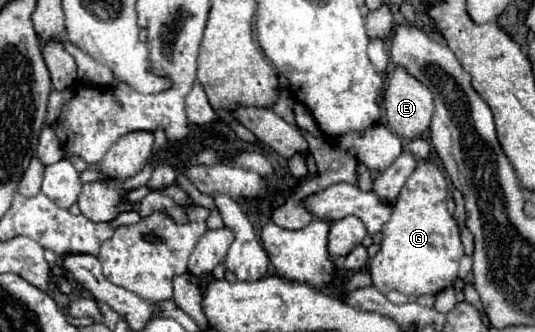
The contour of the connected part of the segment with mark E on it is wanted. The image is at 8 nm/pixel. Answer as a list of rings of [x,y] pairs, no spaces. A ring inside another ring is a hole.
[[[396,67],[394,73],[390,75],[388,83],[386,83],[384,109],[386,109],[386,115],[384,115],[386,117],[386,125],[388,125],[390,131],[394,131],[396,135],[400,135],[404,139],[416,139],[430,125],[430,119],[432,119],[432,113],[434,113],[432,93],[418,79],[410,77],[410,73],[406,73],[402,67]]]

